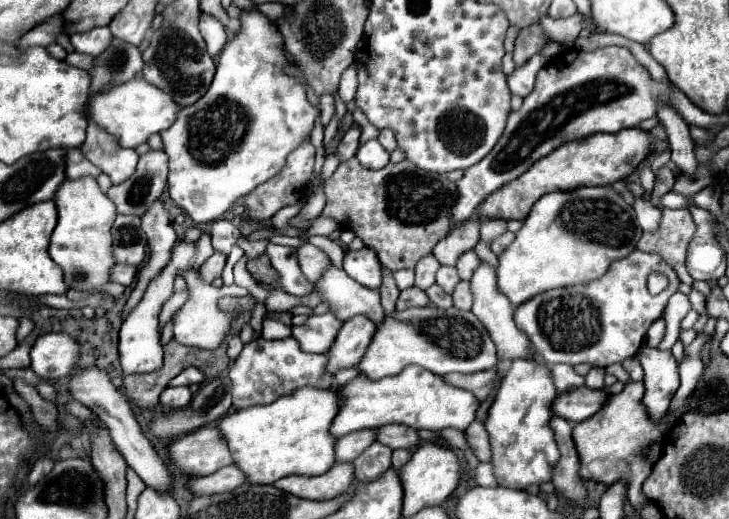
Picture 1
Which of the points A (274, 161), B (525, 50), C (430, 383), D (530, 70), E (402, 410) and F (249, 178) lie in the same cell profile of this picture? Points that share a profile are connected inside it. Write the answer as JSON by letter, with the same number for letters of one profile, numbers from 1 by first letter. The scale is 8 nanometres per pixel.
{"A":1,"B":2,"C":3,"D":4,"E":3,"F":1}

